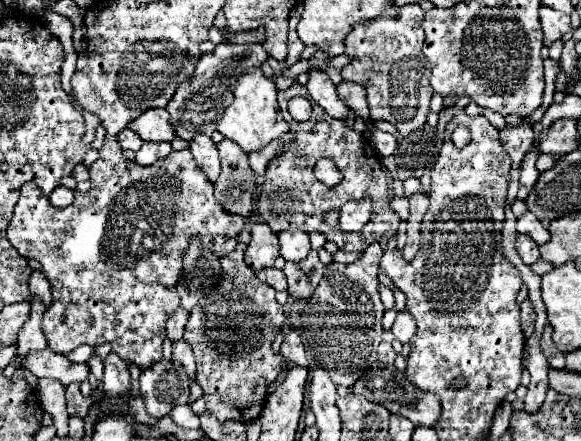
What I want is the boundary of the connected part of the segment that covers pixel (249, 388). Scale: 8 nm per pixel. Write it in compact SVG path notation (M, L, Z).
M239 242L233 254L221 258L221 282L191 310L183 340L193 348L197 360L197 384L203 388L207 410L221 422L237 420L245 424L261 414L267 386L283 368L283 356L275 354L271 344L285 324L285 314L269 284L239 280L257 278L245 264L243 252L245 244Z

